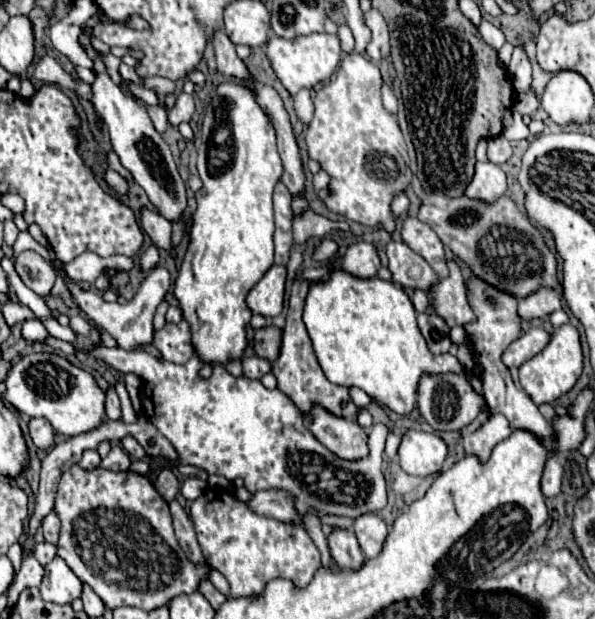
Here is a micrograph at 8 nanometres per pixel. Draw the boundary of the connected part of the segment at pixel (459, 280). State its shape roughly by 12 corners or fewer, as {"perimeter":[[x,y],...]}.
{"perimeter":[[460,266],[428,288],[434,312],[448,324],[476,316],[466,300]]}

